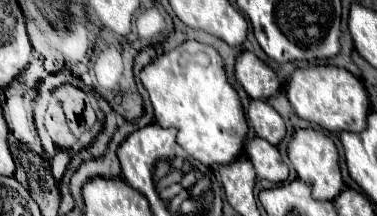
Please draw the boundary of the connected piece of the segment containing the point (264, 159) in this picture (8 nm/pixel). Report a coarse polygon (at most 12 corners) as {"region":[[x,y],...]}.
{"region":[[268,141],[246,143],[256,175],[272,183],[288,179],[288,165]]}

